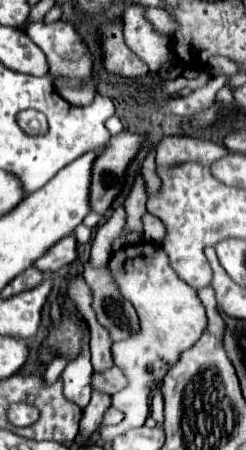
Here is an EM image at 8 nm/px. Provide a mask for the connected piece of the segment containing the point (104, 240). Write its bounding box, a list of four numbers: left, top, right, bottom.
[91,206,125,268]

